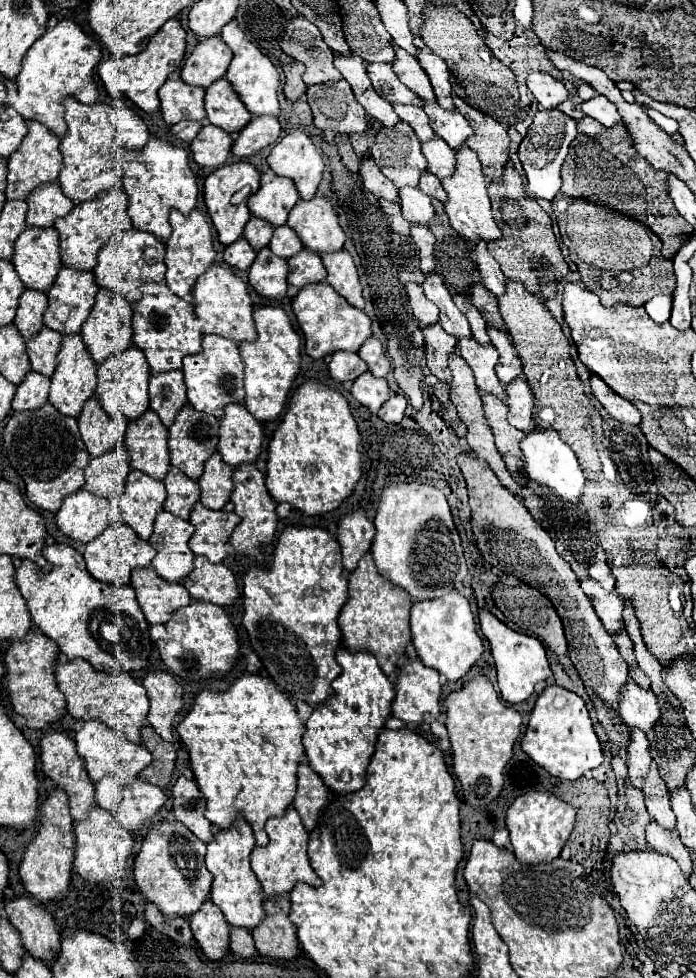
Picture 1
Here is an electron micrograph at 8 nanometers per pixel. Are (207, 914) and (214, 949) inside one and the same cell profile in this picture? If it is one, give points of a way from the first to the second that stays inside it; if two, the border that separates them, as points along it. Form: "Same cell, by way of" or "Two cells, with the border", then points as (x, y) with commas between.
Same cell, by way of (202, 935)

